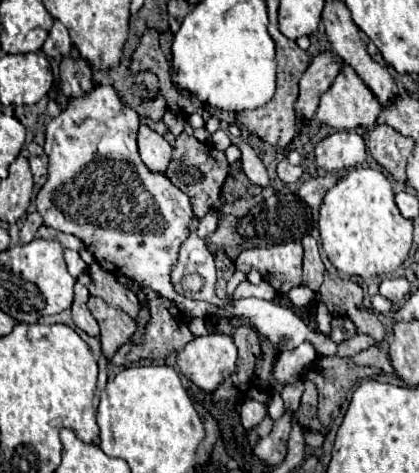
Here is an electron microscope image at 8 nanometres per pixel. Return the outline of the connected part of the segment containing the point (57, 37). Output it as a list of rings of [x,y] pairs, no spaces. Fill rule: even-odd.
[[[55,21],[55,25],[49,31],[47,41],[43,43],[41,51],[49,57],[63,57],[71,51],[71,39],[67,33],[67,27],[61,21]]]

